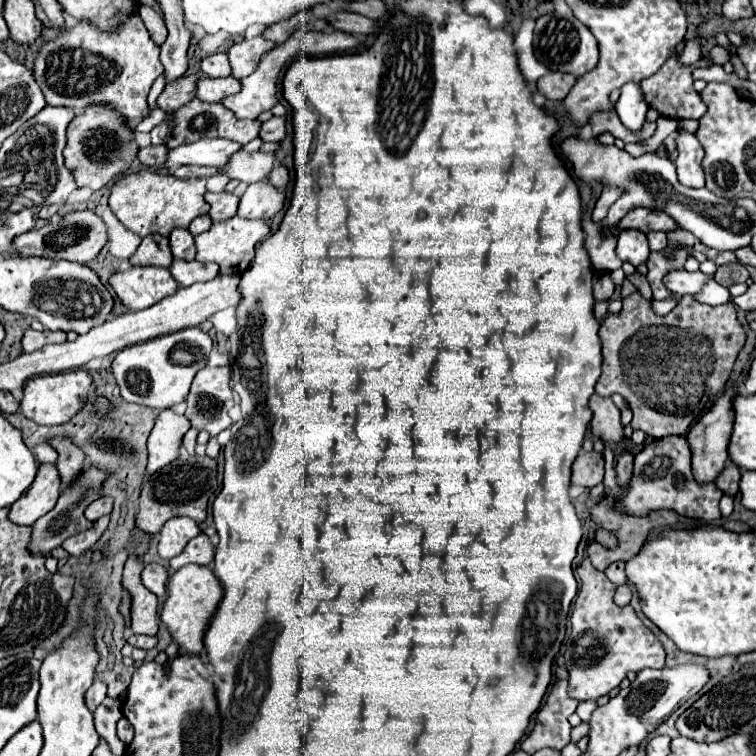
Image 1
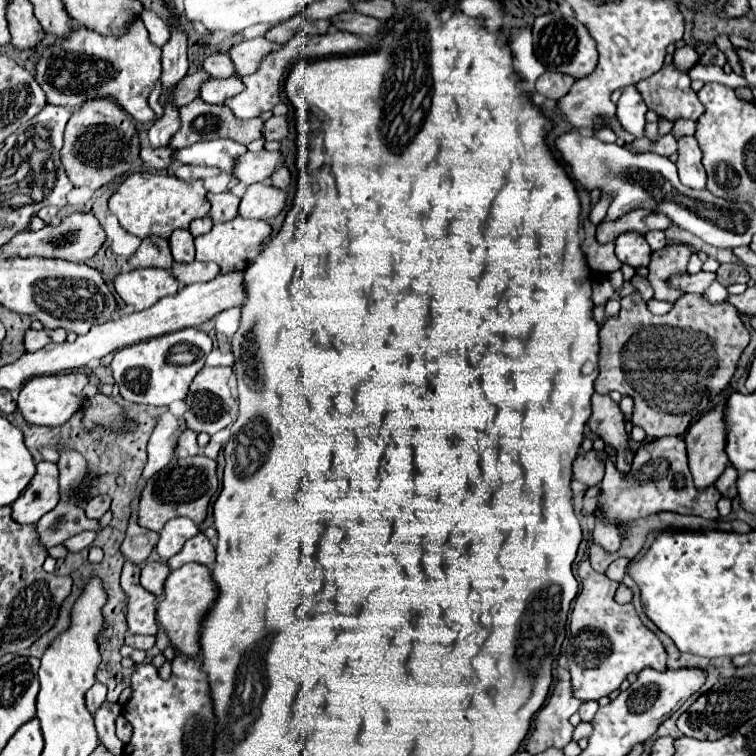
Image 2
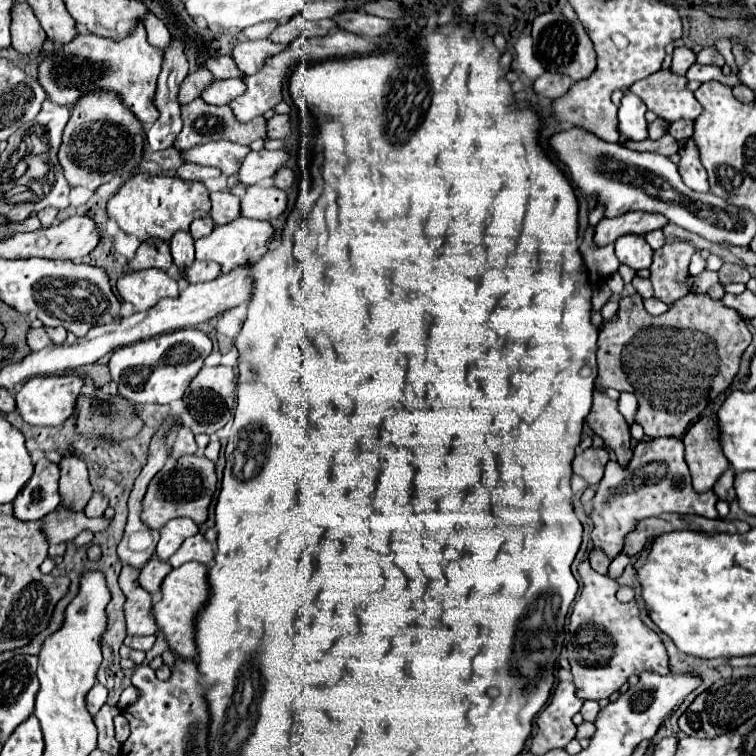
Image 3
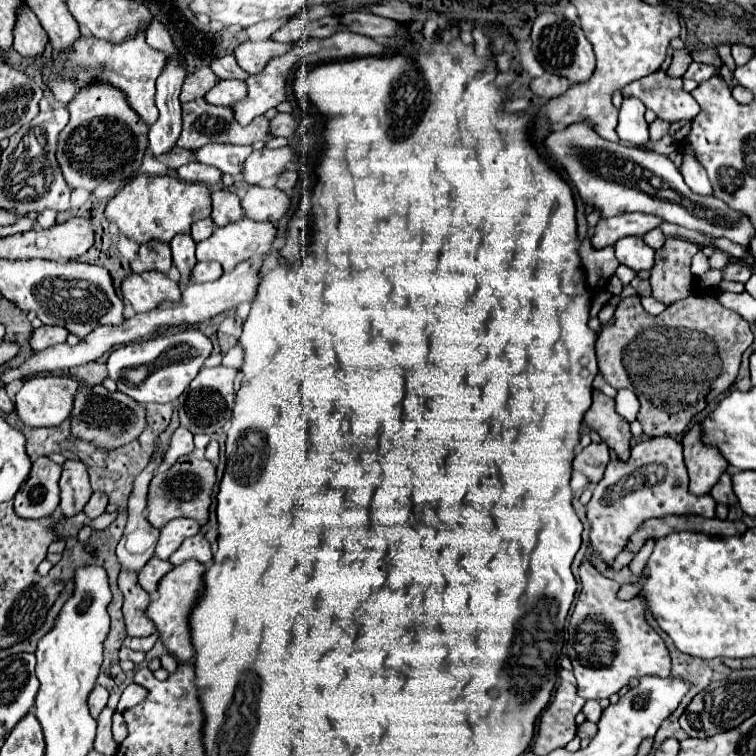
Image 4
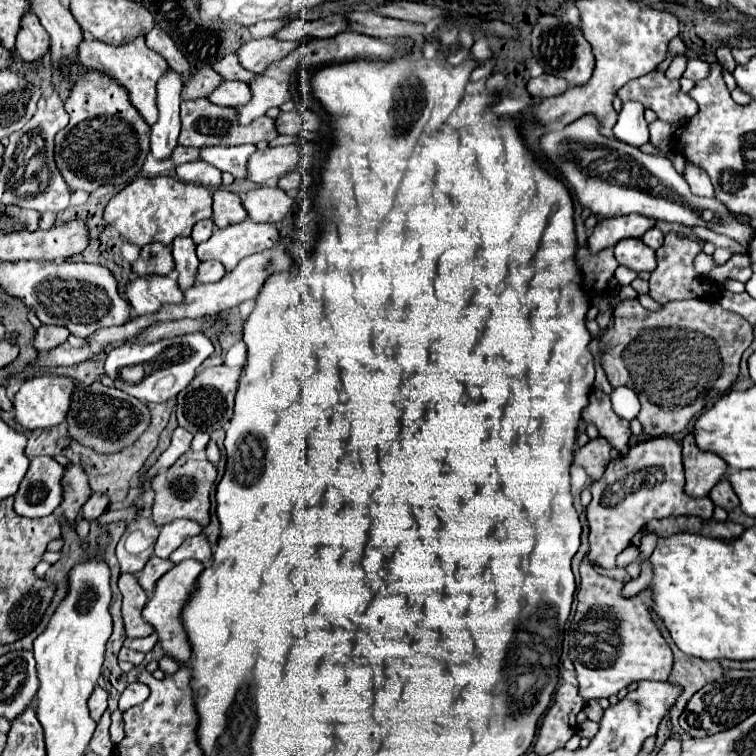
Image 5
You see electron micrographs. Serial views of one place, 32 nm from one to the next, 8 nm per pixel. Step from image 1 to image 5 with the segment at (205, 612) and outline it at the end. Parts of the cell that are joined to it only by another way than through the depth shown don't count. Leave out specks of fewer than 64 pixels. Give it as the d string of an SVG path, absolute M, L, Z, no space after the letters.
M184 560L180 564L176 564L172 570L168 570L158 582L156 582L156 588L154 588L154 596L146 602L144 610L142 610L142 618L156 630L158 634L158 642L162 646L162 650L174 658L176 662L180 664L186 664L190 660L190 644L188 644L188 636L182 628L182 622L180 622L180 612L182 612L182 606L188 598L188 594L192 592L192 586L198 578L198 574L204 570L204 566L196 560Z

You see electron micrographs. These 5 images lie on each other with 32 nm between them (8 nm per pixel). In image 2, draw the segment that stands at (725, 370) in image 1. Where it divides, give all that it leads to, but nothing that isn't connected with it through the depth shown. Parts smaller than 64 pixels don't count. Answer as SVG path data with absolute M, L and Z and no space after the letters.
M630 294L622 298L620 304L620 312L608 318L600 328L600 376L596 378L596 392L608 394L610 390L618 390L630 394L634 398L632 424L642 426L646 436L682 436L690 424L716 406L718 396L724 394L738 368L740 354L748 346L750 334L736 308L726 302L712 304L700 294L684 294L664 316L650 314L640 294Z

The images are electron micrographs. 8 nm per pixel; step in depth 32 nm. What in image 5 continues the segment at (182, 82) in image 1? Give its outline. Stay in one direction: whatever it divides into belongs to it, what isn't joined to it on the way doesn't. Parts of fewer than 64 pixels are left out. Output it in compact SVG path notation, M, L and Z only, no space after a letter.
M210 66L200 68L190 82L184 86L182 92L182 100L190 100L190 98L206 98L210 96L224 80L220 80L220 76L216 76L216 72L212 72Z

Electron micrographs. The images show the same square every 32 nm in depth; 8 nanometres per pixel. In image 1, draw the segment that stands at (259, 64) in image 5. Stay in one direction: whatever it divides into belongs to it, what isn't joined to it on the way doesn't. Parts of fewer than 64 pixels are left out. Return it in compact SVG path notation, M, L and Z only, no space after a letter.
M262 36L234 44L228 50L228 58L230 58L230 64L232 64L232 76L238 78L238 80L244 78L244 76L250 76L256 70L260 56L264 52L268 52L268 48L276 48L276 44L272 44L270 40L266 40Z

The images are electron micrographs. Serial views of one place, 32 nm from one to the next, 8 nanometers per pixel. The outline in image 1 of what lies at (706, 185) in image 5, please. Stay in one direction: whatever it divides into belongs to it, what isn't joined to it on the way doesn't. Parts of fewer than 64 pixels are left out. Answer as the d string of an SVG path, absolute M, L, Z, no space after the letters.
M680 132L676 138L676 144L678 144L676 168L678 168L680 184L690 188L702 188L704 186L704 170L702 170L704 150L700 148L700 142L696 140L694 134Z

